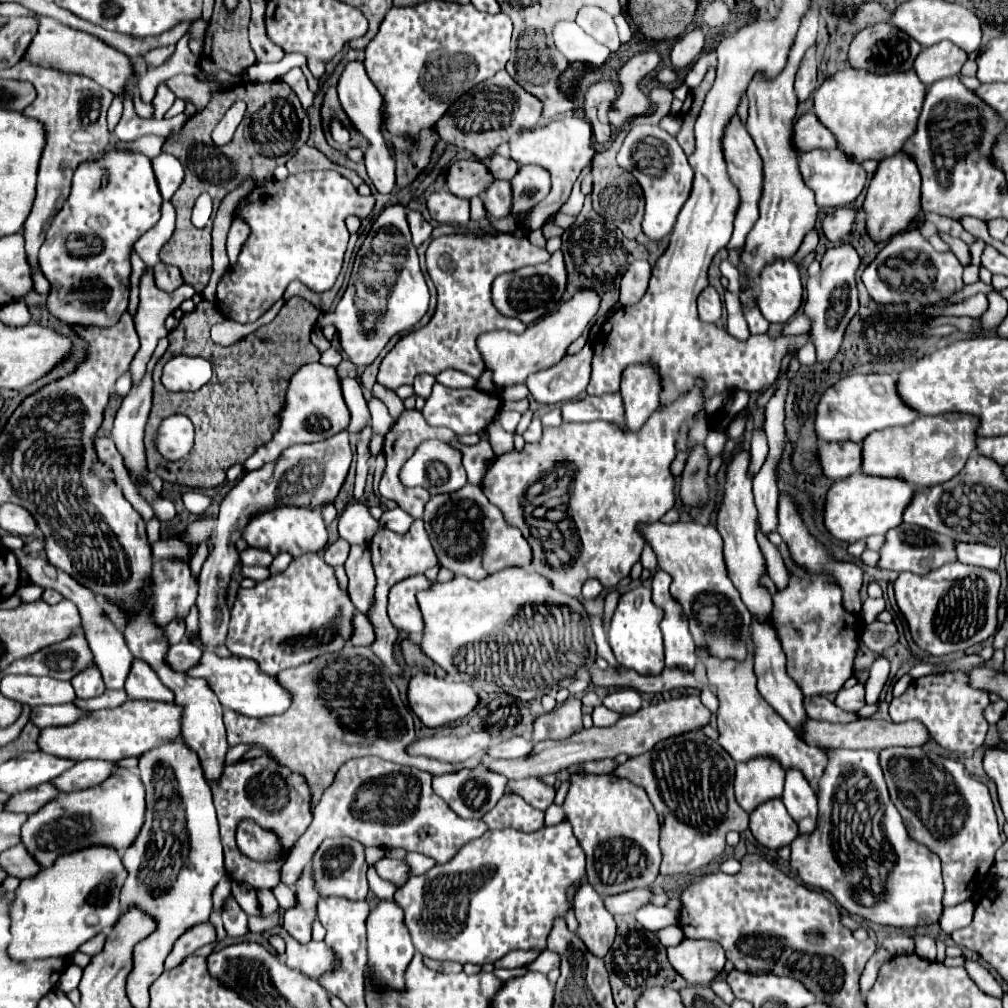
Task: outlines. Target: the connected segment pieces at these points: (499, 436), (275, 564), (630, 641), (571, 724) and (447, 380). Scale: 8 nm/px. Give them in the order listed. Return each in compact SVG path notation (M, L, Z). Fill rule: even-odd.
M493 422L493 424L487 428L487 432L489 432L491 448L493 448L493 452L495 452L497 456L501 456L503 452L509 452L509 450L513 448L513 434L505 432L499 422Z
M287 552L277 555L274 557L274 560L269 567L270 573L278 574L285 571L291 563L292 559L292 556Z
M640 585L625 592L619 600L621 600L621 604L617 606L615 616L611 620L611 628L609 628L609 646L611 646L617 662L639 674L661 674L661 670L665 668L663 638L661 638L661 630L659 630L661 610L651 602L651 590ZM637 598L639 598L639 606L635 604Z
M569 696L557 710L551 710L535 720L533 740L563 740L577 730L583 730L581 700L577 696Z
M443 370L437 376L437 382L449 386L449 388L473 388L477 386L477 378L461 372L461 370Z

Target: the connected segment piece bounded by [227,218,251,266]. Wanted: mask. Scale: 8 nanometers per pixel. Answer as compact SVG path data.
M235 218L233 224L231 224L231 230L229 230L229 238L227 238L227 254L229 254L229 260L231 260L231 266L237 262L237 254L243 246L243 242L247 240L249 236L249 226L243 218Z

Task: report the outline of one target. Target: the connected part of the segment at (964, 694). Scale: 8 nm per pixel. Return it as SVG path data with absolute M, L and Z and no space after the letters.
M947 672L941 676L923 676L913 680L911 686L889 704L889 714L893 722L921 722L931 738L945 750L951 752L973 752L977 750L987 734L987 720L983 718L983 708L989 704L989 694L985 690L973 690L967 684L965 672Z

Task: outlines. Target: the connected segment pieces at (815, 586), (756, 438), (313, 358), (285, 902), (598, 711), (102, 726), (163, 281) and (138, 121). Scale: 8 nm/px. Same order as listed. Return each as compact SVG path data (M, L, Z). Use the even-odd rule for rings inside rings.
M789 572L787 588L773 595L773 619L787 656L787 674L801 688L803 696L839 692L853 676L863 620L843 608L837 582Z
M765 424L753 428L753 438L751 438L751 472L757 474L769 454L769 444L767 444L767 434L765 434Z
M289 298L285 302L285 306L281 308L281 312L277 314L277 318L259 328L255 334L249 334L247 338L235 342L233 346L229 348L219 348L217 344L213 344L209 339L209 314L211 314L211 308L197 308L197 312L193 314L183 314L183 318L179 320L179 326L175 330L169 332L170 346L163 357L157 362L153 369L153 408L149 412L149 422L145 426L145 452L147 452L147 462L149 462L149 470L151 472L159 472L161 470L161 456L157 454L155 446L153 446L153 436L155 436L155 430L161 422L161 418L165 418L167 414L185 414L193 426L195 426L195 444L187 456L185 462L171 462L171 464L165 464L163 470L167 476L161 476L163 480L167 482L177 482L177 484L183 484L183 486L195 486L195 488L215 488L219 484L225 482L225 472L229 466L235 466L235 464L241 464L245 462L245 458L249 458L249 454L253 454L253 450L261 444L265 444L273 432L277 430L279 426L279 418L277 418L277 412L279 408L283 406L283 400L285 400L285 390L289 386L289 378L303 366L303 364L309 364L309 362L317 362L319 360L319 350L311 344L309 340L309 334L313 330L313 326L317 324L317 316L321 314L311 302L307 302L305 298ZM184 354L187 356L205 356L209 362L213 365L213 378L209 380L207 386L203 386L201 390L197 392L167 392L165 386L161 382L161 375L164 365L174 356Z
M279 884L279 886L273 890L273 894L275 894L275 898L277 898L281 910L287 910L287 908L293 906L293 890L291 890L289 886Z
M601 704L601 706L597 706L597 708L593 710L591 717L595 726L603 727L612 726L622 716L621 714L617 714L616 712L605 708L605 706Z
M127 700L117 708L87 712L69 726L49 726L49 730L41 730L37 746L45 754L53 754L57 758L69 758L73 762L81 760L117 762L121 758L141 756L143 752L177 738L177 734L181 734L181 706L151 700Z
M164 263L157 264L155 284L159 290L177 290L183 284L179 268Z
M131 96L125 98L125 110L123 110L123 116L119 120L119 124L115 126L113 134L117 140L121 142L131 142L131 140L137 140L141 136L147 136L147 134L157 134L161 130L155 130L153 128L153 120L143 120L135 114L133 110L133 102L131 102Z

